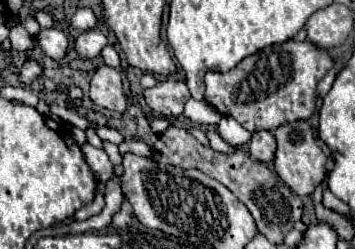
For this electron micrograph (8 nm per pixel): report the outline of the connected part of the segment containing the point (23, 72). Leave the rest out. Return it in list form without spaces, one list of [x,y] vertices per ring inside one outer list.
[[[27,59],[27,61],[23,63],[23,67],[19,69],[19,83],[31,85],[41,73],[43,73],[41,65],[39,65],[37,61],[33,61],[33,59]]]

